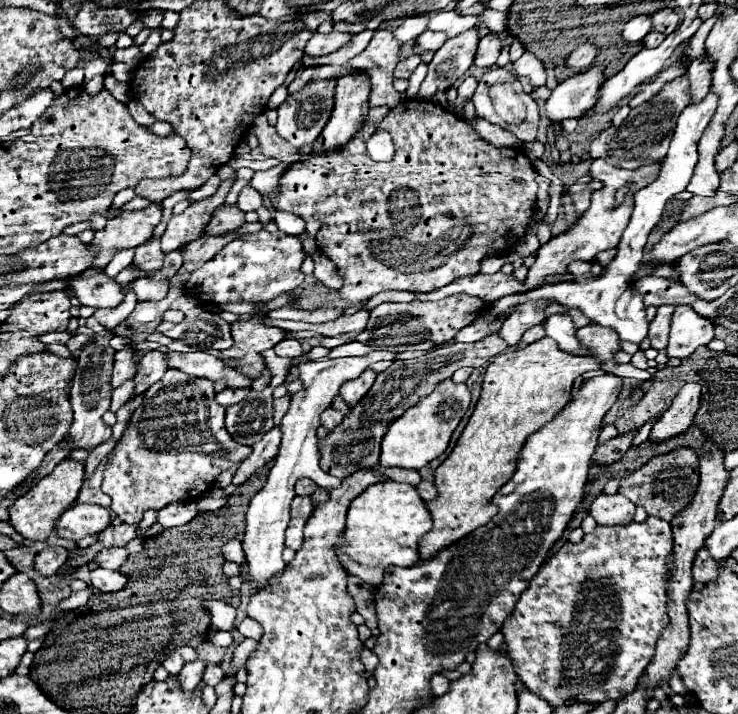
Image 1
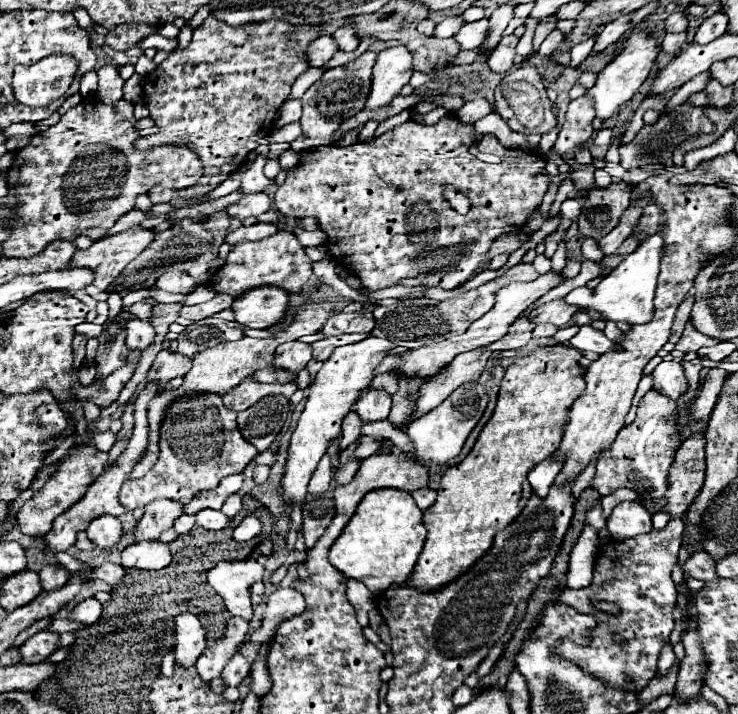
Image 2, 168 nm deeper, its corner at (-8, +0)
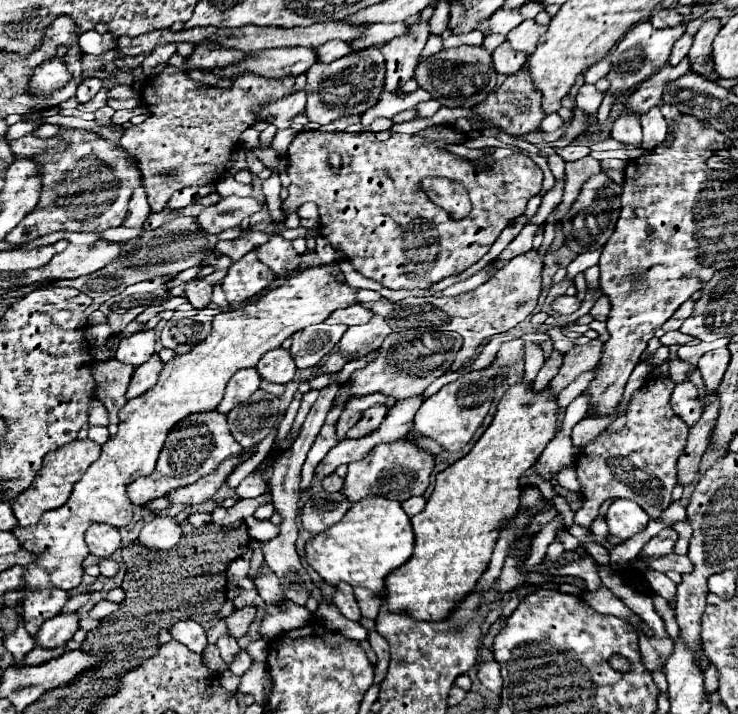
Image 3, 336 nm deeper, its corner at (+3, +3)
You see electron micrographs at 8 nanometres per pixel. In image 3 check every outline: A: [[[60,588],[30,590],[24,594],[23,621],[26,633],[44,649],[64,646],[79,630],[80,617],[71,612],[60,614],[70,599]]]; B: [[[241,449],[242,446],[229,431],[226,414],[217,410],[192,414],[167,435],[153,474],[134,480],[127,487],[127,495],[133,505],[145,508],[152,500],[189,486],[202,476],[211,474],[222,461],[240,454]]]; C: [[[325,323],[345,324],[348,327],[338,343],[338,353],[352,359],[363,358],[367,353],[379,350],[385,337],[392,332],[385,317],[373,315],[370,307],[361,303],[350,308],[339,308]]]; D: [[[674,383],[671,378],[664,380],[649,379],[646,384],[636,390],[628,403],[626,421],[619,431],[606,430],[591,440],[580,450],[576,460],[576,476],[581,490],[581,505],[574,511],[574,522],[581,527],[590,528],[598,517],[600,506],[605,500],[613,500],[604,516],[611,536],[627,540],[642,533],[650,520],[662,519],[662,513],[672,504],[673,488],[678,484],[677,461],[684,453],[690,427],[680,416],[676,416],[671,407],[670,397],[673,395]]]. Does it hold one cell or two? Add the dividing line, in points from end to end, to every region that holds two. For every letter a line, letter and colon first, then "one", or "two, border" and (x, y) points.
A: two, border (60, 614), (50, 617), (40, 627), (34, 639)
B: one
C: two, border (374, 315), (364, 324), (355, 324), (348, 327)
D: two, border (613, 501), (616, 498), (632, 500), (650, 519)

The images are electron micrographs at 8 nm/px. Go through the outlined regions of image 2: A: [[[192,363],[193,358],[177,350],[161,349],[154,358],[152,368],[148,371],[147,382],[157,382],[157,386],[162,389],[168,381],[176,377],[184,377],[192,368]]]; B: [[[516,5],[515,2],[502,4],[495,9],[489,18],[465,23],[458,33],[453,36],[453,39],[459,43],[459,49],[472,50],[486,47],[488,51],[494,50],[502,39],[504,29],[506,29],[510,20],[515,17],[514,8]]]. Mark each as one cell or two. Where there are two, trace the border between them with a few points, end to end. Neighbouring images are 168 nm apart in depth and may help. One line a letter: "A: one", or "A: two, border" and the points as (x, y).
A: one
B: two, border (488, 18), (487, 32), (481, 42), (481, 46)

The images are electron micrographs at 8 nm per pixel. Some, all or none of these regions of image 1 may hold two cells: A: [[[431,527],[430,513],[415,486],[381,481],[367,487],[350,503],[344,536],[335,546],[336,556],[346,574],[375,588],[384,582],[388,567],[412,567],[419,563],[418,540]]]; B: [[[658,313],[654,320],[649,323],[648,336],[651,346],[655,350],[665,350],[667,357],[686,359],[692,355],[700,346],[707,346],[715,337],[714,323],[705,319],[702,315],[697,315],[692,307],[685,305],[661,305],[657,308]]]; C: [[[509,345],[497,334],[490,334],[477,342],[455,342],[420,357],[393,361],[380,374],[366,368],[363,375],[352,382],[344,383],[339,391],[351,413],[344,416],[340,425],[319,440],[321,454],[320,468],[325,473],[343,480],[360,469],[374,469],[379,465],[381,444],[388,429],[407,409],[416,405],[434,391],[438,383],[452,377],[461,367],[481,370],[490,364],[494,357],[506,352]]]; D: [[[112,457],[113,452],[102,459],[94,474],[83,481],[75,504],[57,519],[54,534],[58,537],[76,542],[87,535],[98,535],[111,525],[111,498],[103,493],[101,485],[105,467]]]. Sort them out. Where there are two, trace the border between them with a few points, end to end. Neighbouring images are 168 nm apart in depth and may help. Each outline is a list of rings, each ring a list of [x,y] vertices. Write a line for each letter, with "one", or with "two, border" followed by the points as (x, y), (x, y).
A: one
B: two, border (675, 306), (670, 321), (665, 350)
C: two, border (377, 375), (370, 389), (351, 408)
D: two, border (75, 504), (84, 502), (96, 503), (108, 508)

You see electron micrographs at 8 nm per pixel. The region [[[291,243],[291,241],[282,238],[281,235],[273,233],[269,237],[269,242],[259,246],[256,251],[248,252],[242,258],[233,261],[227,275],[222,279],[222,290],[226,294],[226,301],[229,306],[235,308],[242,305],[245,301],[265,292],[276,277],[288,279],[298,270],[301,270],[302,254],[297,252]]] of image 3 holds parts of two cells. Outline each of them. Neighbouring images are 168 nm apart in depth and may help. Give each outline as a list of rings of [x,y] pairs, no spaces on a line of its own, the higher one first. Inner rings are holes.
[[[273,233],[269,242],[256,249],[258,259],[265,263],[274,276],[288,279],[298,270],[301,270],[301,253],[293,248],[292,242]]]
[[[251,251],[233,261],[222,279],[222,290],[229,306],[235,308],[265,292],[275,278],[274,272],[258,259],[256,251]]]

